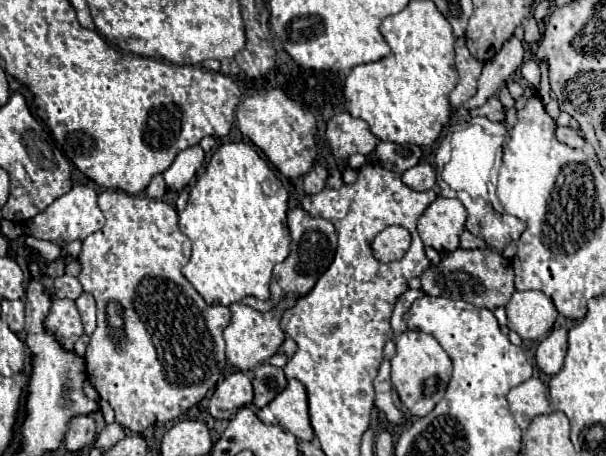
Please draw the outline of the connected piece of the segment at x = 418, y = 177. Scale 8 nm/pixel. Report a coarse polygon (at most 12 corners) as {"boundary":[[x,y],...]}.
{"boundary":[[418,163],[402,173],[414,191],[436,187],[436,171]]}

